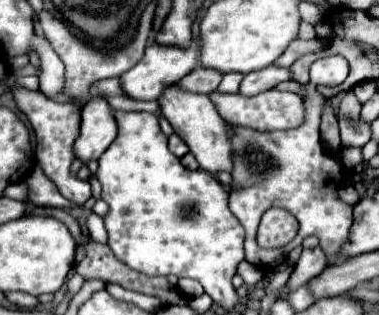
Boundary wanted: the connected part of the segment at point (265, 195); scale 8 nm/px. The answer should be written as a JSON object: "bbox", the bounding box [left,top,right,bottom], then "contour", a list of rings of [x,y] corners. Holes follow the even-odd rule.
{"bbox":[230,83,352,267],"contour":[[[312,83],[302,87],[300,97],[304,99],[306,119],[296,129],[262,133],[262,131],[248,131],[246,127],[230,127],[232,159],[234,159],[230,211],[238,217],[238,221],[246,229],[246,241],[244,241],[246,261],[256,267],[268,267],[284,253],[288,255],[292,249],[302,245],[302,241],[310,235],[316,235],[320,239],[320,249],[326,253],[328,259],[332,259],[332,265],[344,261],[338,257],[338,253],[342,245],[348,241],[348,233],[352,225],[352,205],[344,203],[338,197],[338,187],[344,181],[344,169],[324,149],[320,141],[320,119],[324,107],[328,105],[328,99],[322,97]],[[248,195],[254,197],[248,201]],[[272,203],[290,211],[300,223],[296,239],[288,243],[286,249],[262,249],[256,243],[256,229],[260,217],[272,207]]]}

